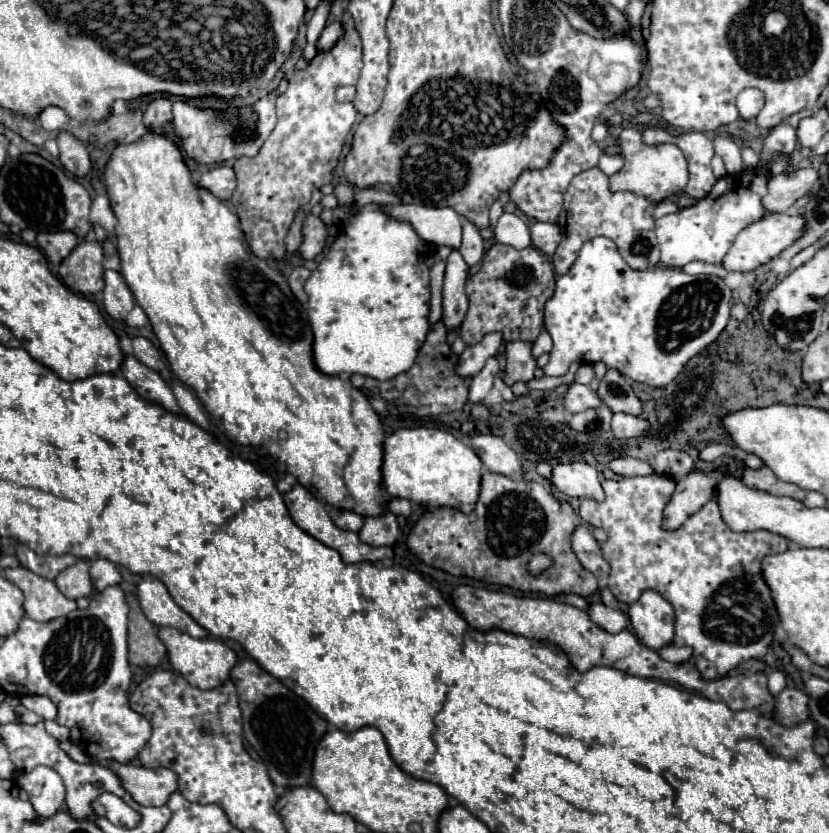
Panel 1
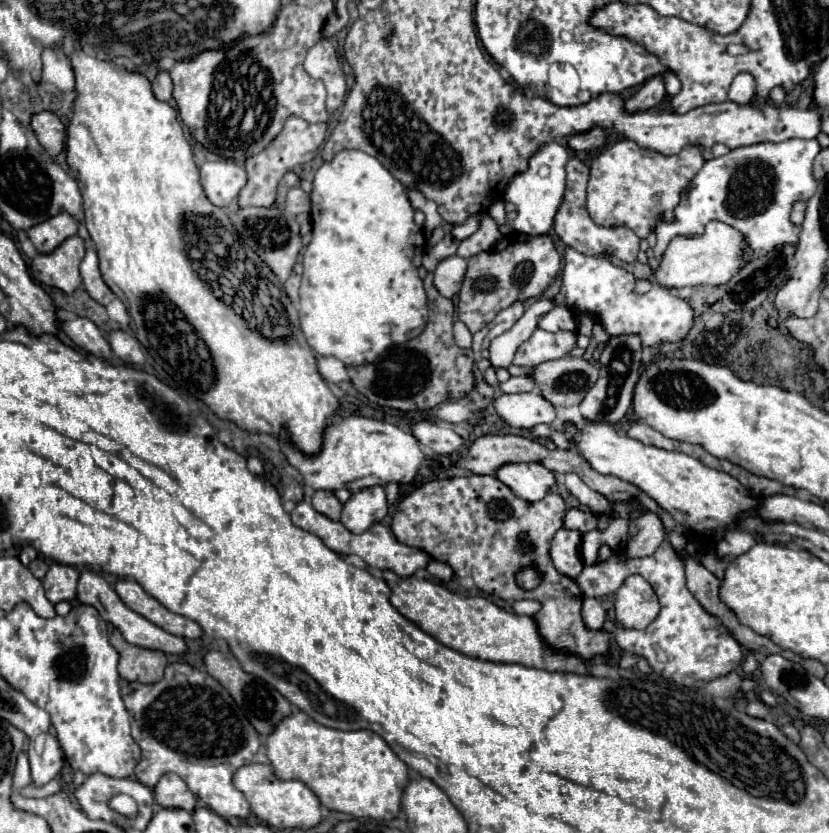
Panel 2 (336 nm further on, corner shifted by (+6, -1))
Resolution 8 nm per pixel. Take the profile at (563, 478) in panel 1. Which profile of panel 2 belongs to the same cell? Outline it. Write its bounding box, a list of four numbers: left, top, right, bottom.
[496,462,556,502]

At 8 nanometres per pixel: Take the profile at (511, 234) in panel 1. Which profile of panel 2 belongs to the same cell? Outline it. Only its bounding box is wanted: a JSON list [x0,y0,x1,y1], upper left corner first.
[434,256,466,298]

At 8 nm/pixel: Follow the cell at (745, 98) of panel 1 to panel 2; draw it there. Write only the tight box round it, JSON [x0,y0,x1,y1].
[728,72,756,104]

